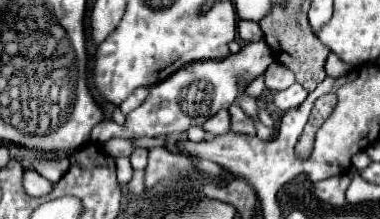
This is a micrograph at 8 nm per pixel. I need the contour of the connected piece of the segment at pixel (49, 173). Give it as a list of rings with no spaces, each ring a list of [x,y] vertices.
[[[42,158],[42,160],[36,160],[34,162],[34,168],[38,174],[42,174],[46,180],[50,182],[58,182],[66,170],[70,166],[70,160],[68,158],[60,158],[60,160],[50,160],[50,158]]]

